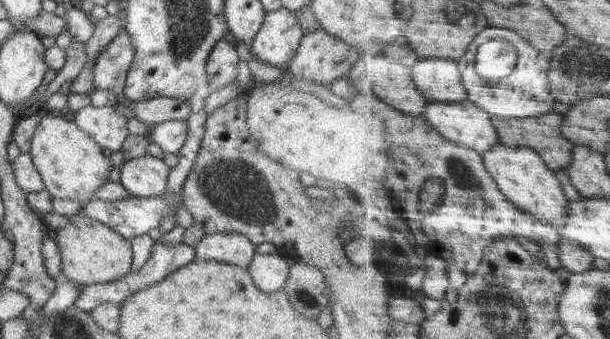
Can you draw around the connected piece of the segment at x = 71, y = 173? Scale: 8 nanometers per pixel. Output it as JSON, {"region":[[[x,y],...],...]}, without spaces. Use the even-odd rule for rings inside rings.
{"region":[[[43,110],[43,119],[31,137],[29,153],[47,190],[53,198],[86,202],[95,200],[95,193],[101,185],[109,183],[112,170],[109,156],[103,154],[101,146],[81,130],[74,121],[67,120],[63,114],[52,114]]]}

